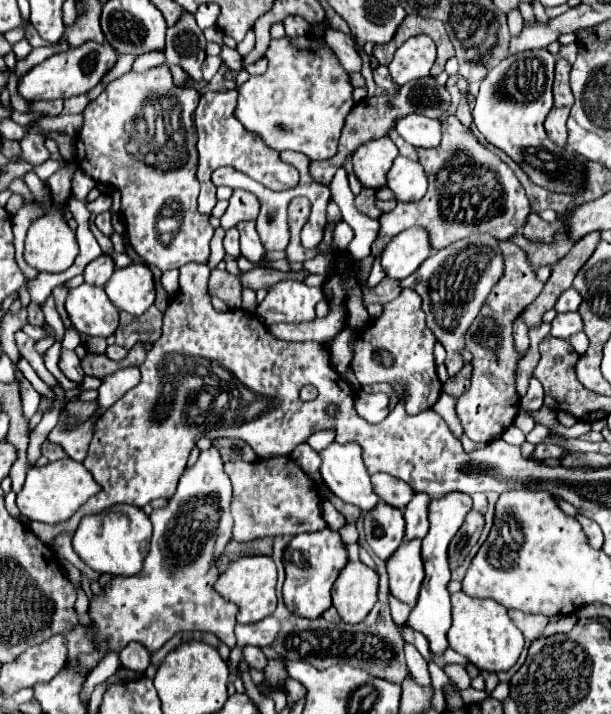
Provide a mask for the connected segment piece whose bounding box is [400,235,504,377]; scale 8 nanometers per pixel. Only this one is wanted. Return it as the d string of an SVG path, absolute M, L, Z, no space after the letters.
M470 235L456 241L444 249L434 251L412 275L400 281L400 287L410 287L422 297L422 309L426 313L426 323L444 345L448 357L448 375L456 375L464 361L458 355L464 349L464 333L480 311L480 305L488 297L492 285L502 277L504 261L498 249L498 241L492 235Z

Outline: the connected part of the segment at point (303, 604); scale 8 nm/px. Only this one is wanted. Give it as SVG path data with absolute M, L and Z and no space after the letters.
M322 529L318 533L296 535L284 551L286 581L284 581L282 595L288 611L306 619L318 619L332 605L330 589L346 561L348 561L348 553L340 539L340 533Z

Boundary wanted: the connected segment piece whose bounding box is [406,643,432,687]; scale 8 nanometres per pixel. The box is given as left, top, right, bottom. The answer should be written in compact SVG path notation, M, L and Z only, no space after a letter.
M410 643L406 645L406 663L408 663L412 679L416 679L422 687L430 687L432 685L430 683L430 675L428 675L428 663L426 663L426 659Z

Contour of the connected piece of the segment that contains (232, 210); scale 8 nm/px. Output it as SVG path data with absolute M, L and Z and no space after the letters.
M234 189L230 205L220 218L220 226L224 231L228 231L230 227L236 227L238 221L256 219L256 215L258 215L258 199L244 189Z

